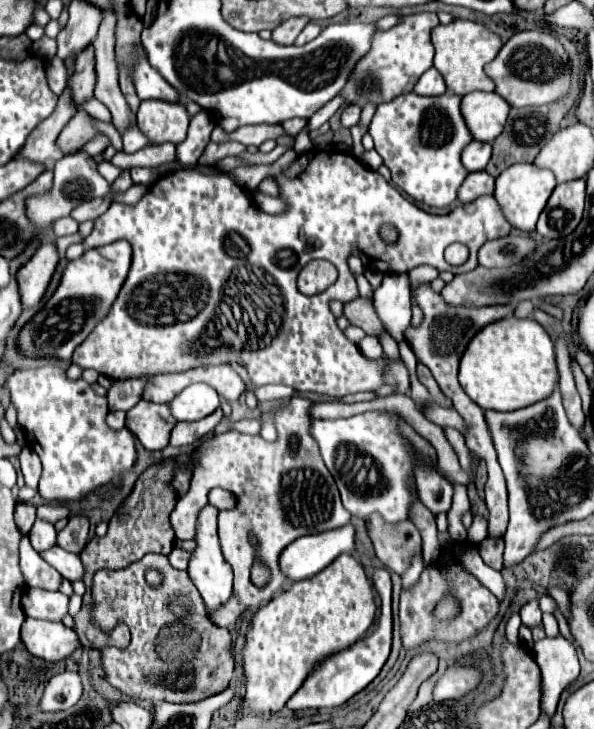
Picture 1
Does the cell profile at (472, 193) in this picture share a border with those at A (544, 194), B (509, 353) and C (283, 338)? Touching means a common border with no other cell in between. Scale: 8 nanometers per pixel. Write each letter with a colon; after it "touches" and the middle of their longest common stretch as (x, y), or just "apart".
A: touches (494, 186)
B: apart
C: touches (475, 199)

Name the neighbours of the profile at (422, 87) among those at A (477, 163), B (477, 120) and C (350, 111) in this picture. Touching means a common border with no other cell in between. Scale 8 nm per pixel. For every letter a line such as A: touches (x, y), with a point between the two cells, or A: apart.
A: apart
B: apart
C: apart

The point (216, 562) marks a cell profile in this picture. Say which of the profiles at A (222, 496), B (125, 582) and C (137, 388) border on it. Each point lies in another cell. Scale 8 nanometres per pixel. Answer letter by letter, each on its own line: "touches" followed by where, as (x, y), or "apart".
A: touches (214, 506)
B: touches (198, 591)
C: apart

